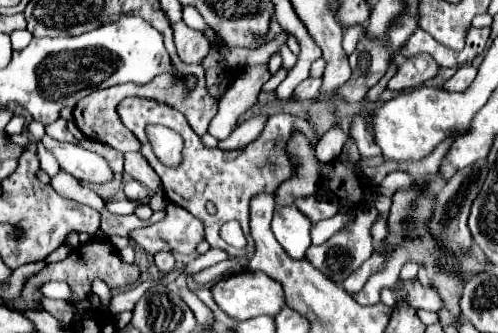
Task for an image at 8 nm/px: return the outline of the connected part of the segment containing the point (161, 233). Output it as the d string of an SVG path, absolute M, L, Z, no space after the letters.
M169 203L163 221L131 231L131 239L135 239L147 253L153 255L159 251L191 255L203 241L203 223L199 223L197 217L187 213L183 207Z

